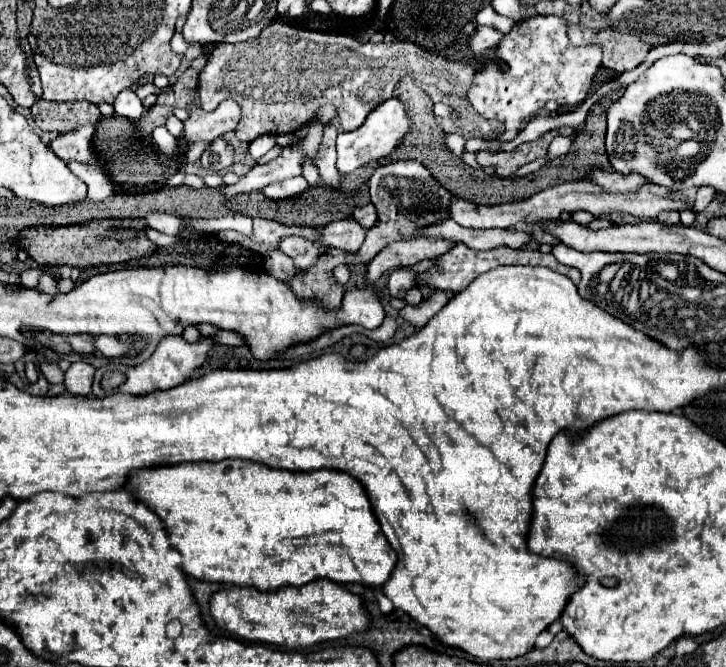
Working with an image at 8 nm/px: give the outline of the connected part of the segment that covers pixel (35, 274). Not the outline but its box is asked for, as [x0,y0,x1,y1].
[21,268,41,288]

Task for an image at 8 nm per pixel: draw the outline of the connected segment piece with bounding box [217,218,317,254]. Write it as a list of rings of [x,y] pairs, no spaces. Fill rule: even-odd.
[[[253,218],[253,236],[247,238],[235,230],[223,230],[217,236],[223,242],[241,242],[241,246],[253,250],[253,252],[267,252],[267,250],[275,250],[281,242],[281,238],[285,236],[303,236],[307,240],[313,240],[317,236],[315,228],[297,228],[297,226],[283,226],[279,222],[273,220],[265,220],[265,218]]]

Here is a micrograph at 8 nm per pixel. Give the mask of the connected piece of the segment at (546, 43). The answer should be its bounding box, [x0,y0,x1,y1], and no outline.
[469,16,601,140]

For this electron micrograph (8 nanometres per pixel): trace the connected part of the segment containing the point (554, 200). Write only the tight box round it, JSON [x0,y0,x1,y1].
[449,182,685,228]

